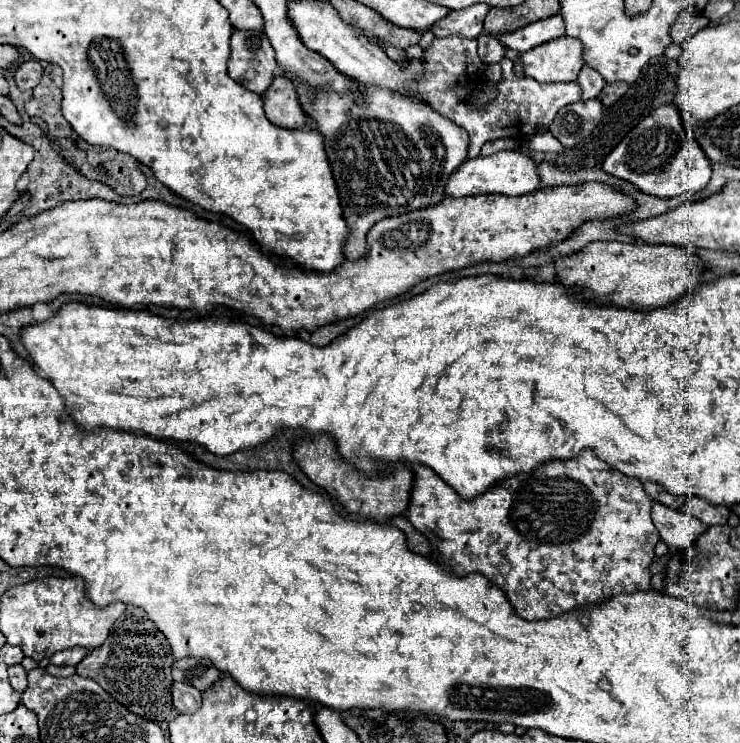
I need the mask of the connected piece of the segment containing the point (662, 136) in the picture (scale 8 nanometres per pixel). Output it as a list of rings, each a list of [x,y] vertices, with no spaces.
[[[672,105],[658,107],[650,117],[646,117],[640,125],[636,125],[622,143],[604,159],[602,169],[608,175],[624,179],[632,183],[638,191],[654,197],[676,197],[682,193],[698,193],[706,187],[712,175],[710,161],[690,137],[686,137],[686,129],[682,129],[682,121],[678,121],[678,111]]]

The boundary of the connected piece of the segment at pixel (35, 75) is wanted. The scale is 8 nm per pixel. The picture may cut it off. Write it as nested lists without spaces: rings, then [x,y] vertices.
[[[26,61],[16,71],[16,85],[22,91],[28,91],[28,89],[34,89],[40,83],[40,77],[42,77],[40,63],[38,61]]]

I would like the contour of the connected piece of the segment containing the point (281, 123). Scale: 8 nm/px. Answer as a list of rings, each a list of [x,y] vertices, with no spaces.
[[[274,77],[270,89],[262,95],[262,101],[270,123],[282,129],[304,129],[308,125],[308,117],[298,101],[296,87],[288,77]]]

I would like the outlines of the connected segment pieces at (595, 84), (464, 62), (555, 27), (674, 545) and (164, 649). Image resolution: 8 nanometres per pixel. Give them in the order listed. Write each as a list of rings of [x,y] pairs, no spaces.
[[[588,65],[582,67],[576,83],[582,89],[582,99],[594,99],[602,91],[602,87],[604,87],[604,79],[600,77],[600,73],[590,69]]]
[[[448,35],[444,39],[434,39],[428,49],[424,49],[422,57],[422,77],[412,87],[414,93],[438,113],[450,117],[460,127],[464,127],[470,135],[468,159],[480,155],[484,143],[500,138],[520,139],[523,136],[536,135],[548,131],[554,121],[558,109],[566,107],[580,99],[580,89],[576,83],[538,83],[528,75],[518,77],[508,58],[500,62],[503,78],[496,85],[498,95],[484,107],[474,107],[472,89],[476,85],[476,73],[482,67],[478,57],[478,41],[462,35]]]
[[[554,15],[554,17],[548,17],[548,19],[542,19],[542,21],[534,21],[518,31],[512,31],[512,33],[502,33],[502,35],[494,35],[504,47],[508,49],[514,49],[518,53],[526,53],[546,41],[552,41],[552,39],[558,39],[564,35],[564,29],[562,29],[562,17]]]
[[[660,503],[652,505],[652,521],[660,533],[660,539],[668,543],[670,551],[692,547],[694,541],[698,541],[698,537],[706,531],[702,521]]]
[[[128,607],[112,625],[106,643],[90,651],[78,663],[78,675],[98,681],[116,701],[126,705],[142,719],[162,723],[172,711],[172,649],[162,631],[146,617],[140,607]]]

